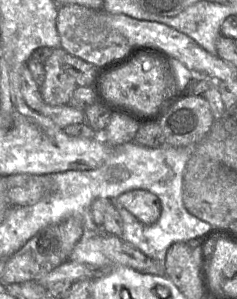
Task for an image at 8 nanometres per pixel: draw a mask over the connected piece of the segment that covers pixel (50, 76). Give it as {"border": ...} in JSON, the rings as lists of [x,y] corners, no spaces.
{"border":[[[61,46],[53,48],[52,54],[43,64],[45,80],[40,93],[44,102],[52,106],[68,105],[78,86],[75,79],[62,67],[64,51]]]}

